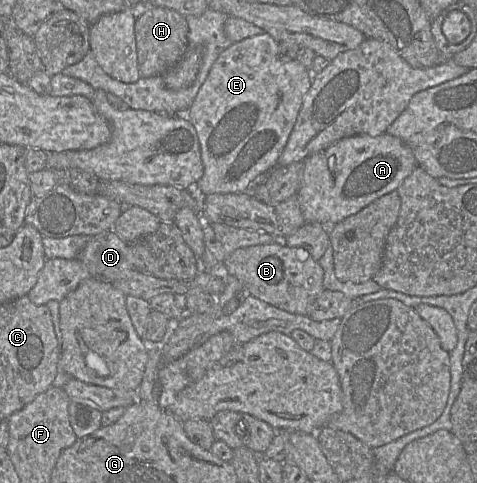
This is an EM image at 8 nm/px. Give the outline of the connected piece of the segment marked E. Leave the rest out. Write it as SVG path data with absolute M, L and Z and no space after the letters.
M266 32L252 36L233 43L225 49L213 63L205 82L200 87L191 107L185 113L186 117L196 129L201 159L204 166L204 174L195 185L195 191L201 196L209 194L242 193L251 191L256 181L265 176L277 165L278 158L287 144L289 136L297 120L298 114L303 104L304 97L309 91L313 80L311 71L303 66L296 59L289 62L282 62L279 58L279 42Z

